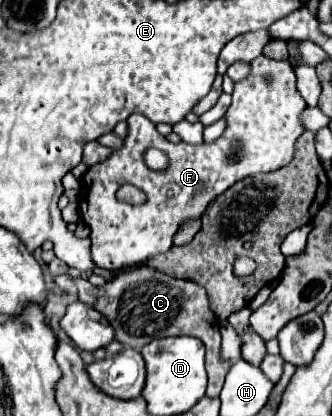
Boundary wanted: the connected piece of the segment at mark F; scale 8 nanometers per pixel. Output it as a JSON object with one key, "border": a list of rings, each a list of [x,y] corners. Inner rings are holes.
{"border":[[[259,56],[251,62],[251,72],[245,80],[235,82],[233,90],[233,104],[227,110],[227,128],[225,134],[219,136],[211,144],[173,144],[165,136],[161,136],[155,130],[155,124],[149,122],[141,114],[133,114],[127,124],[129,132],[123,140],[123,148],[113,150],[113,154],[91,166],[85,176],[81,178],[81,188],[79,188],[79,214],[83,222],[91,228],[91,254],[97,266],[107,268],[107,270],[121,270],[123,266],[141,262],[153,254],[163,254],[173,246],[173,238],[181,224],[187,218],[201,218],[207,204],[215,200],[219,194],[223,194],[229,186],[235,182],[251,176],[251,174],[265,174],[265,172],[275,172],[289,164],[293,160],[293,144],[299,134],[303,134],[303,128],[299,124],[299,112],[305,108],[305,100],[301,98],[297,84],[295,84],[295,72],[287,60],[271,60],[267,56]],[[147,148],[159,148],[169,156],[169,166],[161,172],[151,170],[143,154]],[[123,184],[133,184],[139,190],[147,194],[147,200],[143,204],[127,204],[117,200],[117,190]]]}

